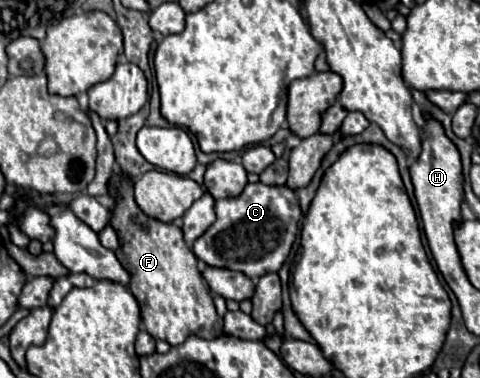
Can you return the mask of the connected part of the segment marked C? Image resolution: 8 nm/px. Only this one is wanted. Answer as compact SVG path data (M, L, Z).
M249 183L239 197L219 199L215 211L217 221L193 243L197 259L205 261L209 267L241 271L253 281L281 269L299 231L301 209L293 189L287 185L269 187L263 183Z

